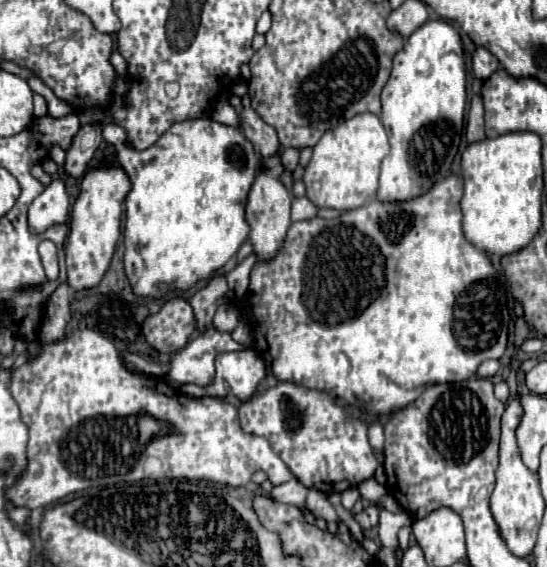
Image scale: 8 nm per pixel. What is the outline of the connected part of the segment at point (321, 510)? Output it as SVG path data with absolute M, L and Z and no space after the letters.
M309 489L307 499L305 499L305 507L309 507L309 511L315 513L317 517L323 517L327 521L339 521L339 515L337 515L335 507L329 503L327 493L323 493L323 491Z

